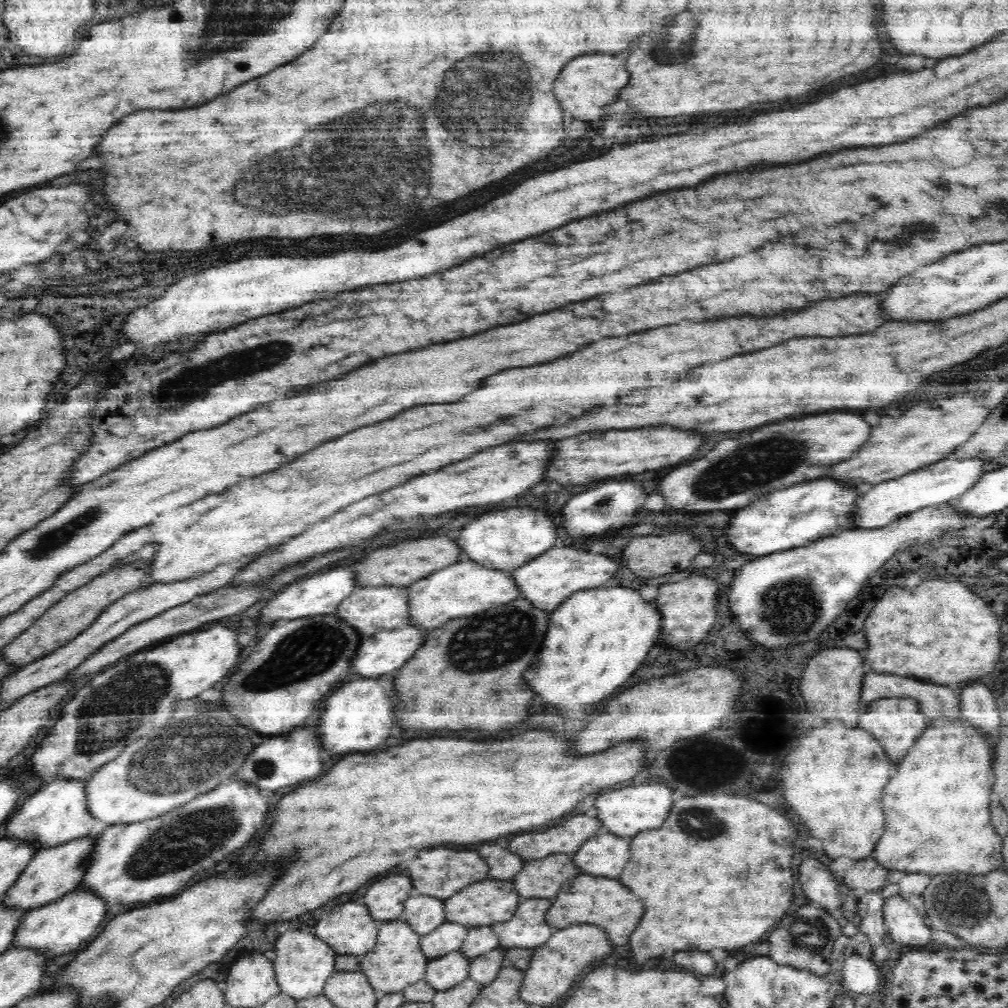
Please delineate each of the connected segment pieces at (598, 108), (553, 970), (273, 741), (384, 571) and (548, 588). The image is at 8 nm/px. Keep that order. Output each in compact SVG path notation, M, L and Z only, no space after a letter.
M586 54L570 60L558 80L554 82L554 94L560 100L564 112L576 116L578 120L596 120L604 114L604 106L612 104L622 88L612 88L612 86L622 86L622 70L624 70L624 86L628 84L628 72L626 66L622 64L620 58L608 56L608 54Z
M570 926L564 930L558 930L550 942L544 946L536 947L532 954L532 960L524 971L523 984L520 986L520 998L528 1004L552 1004L560 996L564 996L578 976L588 970L596 960L602 960L612 954L612 944L608 940L608 934L598 926Z
M316 724L310 728L296 728L278 738L270 738L254 748L242 770L238 770L236 778L260 787L260 790L280 790L284 786L298 784L302 780L314 780L324 772L322 762L323 745L318 737Z
M449 535L432 536L432 538L418 538L410 542L398 542L381 546L380 550L366 556L362 562L354 562L356 571L356 586L398 586L408 587L435 571L446 568L462 560L464 554L460 551L458 543Z
M575 543L574 546L555 546L534 557L526 564L511 571L512 579L516 587L520 589L520 596L526 597L528 601L542 610L554 610L576 591L602 587L602 584L612 578L618 568L610 556L602 553L592 553L588 548L584 550L582 544Z

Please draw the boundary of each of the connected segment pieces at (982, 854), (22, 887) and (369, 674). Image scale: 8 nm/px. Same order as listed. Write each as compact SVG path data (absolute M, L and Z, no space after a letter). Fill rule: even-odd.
M937 719L932 721L926 727L926 730L922 732L922 736L918 738L917 744L914 744L910 748L910 754L906 758L902 759L902 762L898 762L898 772L896 776L888 782L884 794L882 794L882 806L884 806L885 827L884 834L880 837L880 840L876 843L875 849L869 855L873 860L877 862L882 868L892 872L892 870L898 870L898 872L906 872L912 874L912 872L924 872L928 875L936 876L941 874L942 876L948 876L948 874L973 874L974 876L984 876L984 874L990 874L994 870L1002 867L1004 860L1002 859L1002 840L1003 838L995 831L991 824L990 805L991 800L989 796L992 794L992 783L988 779L988 770L990 765L993 764L994 748L988 745L988 739L985 738L985 732L980 732L977 728L968 725L964 720L958 720L954 722L952 719Z
M90 835L81 836L58 846L36 851L28 866L24 868L24 872L20 874L20 878L6 892L1 902L8 907L18 907L28 911L78 889L86 874L84 868L88 866L94 852L93 838L94 836Z
M420 625L376 631L372 636L362 638L350 666L357 672L357 678L391 677L422 648L429 631Z

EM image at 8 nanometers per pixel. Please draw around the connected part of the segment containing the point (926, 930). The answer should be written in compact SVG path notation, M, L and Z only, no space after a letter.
M900 894L888 897L885 900L883 915L884 928L887 931L888 938L902 945L903 949L920 948L932 942L931 927L928 925L926 918L920 916L916 907Z

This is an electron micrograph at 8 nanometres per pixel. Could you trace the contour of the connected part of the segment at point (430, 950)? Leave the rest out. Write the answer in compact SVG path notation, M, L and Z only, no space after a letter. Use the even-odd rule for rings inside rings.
M446 922L428 934L421 935L422 952L434 959L450 952L459 951L466 938L468 927L457 922Z

